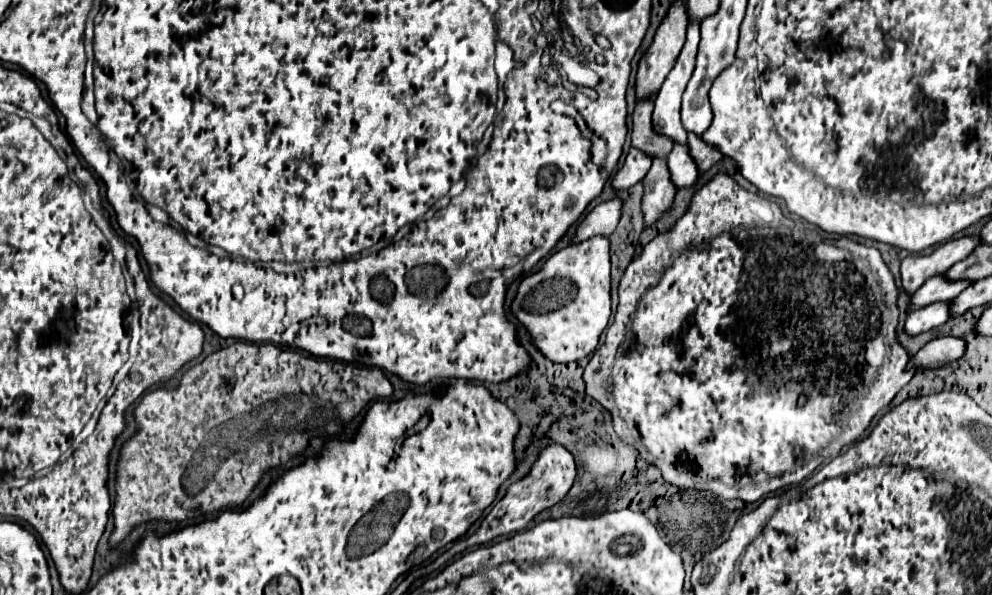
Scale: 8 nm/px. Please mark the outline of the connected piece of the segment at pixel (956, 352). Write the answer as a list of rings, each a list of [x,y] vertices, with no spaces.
[[[936,337],[930,343],[926,343],[912,359],[910,367],[924,367],[924,369],[934,369],[942,367],[950,361],[956,361],[964,355],[966,349],[966,339],[964,337]]]

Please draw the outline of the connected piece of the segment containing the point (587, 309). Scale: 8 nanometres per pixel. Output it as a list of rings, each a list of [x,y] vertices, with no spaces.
[[[604,235],[574,243],[554,253],[540,271],[522,279],[512,303],[516,319],[530,331],[534,345],[556,363],[590,355],[608,325],[610,309],[610,241]]]

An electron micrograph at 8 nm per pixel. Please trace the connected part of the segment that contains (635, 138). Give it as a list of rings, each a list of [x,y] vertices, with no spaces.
[[[654,97],[638,99],[634,109],[634,129],[632,129],[632,145],[636,149],[642,149],[650,157],[666,157],[672,151],[672,141],[666,137],[660,137],[652,129],[652,109],[654,109]]]

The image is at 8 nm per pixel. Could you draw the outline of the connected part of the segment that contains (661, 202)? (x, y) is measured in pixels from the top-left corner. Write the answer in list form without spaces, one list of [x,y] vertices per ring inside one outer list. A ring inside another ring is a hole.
[[[652,161],[652,167],[644,177],[642,211],[644,211],[646,225],[654,223],[664,211],[668,211],[668,207],[672,205],[674,193],[676,193],[676,187],[670,179],[666,161]]]

